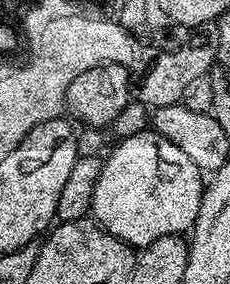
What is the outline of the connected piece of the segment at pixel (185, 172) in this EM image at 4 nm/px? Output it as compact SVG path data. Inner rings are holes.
M151 130L136 132L133 136L126 137L109 156L106 156L98 174L98 186L94 186L91 215L97 224L114 234L114 238L139 250L150 242L158 242L158 238L187 233L198 218L205 187L206 180L200 168L194 166L190 157L184 151L178 150L178 146L170 142L170 138L162 138L162 134Z

